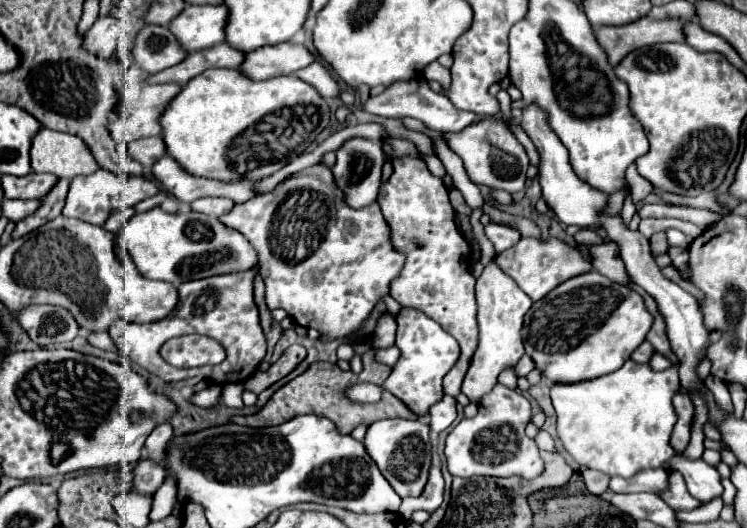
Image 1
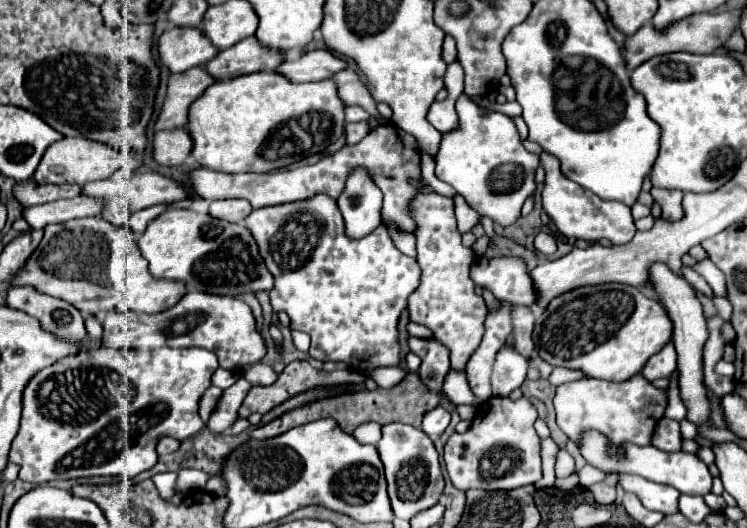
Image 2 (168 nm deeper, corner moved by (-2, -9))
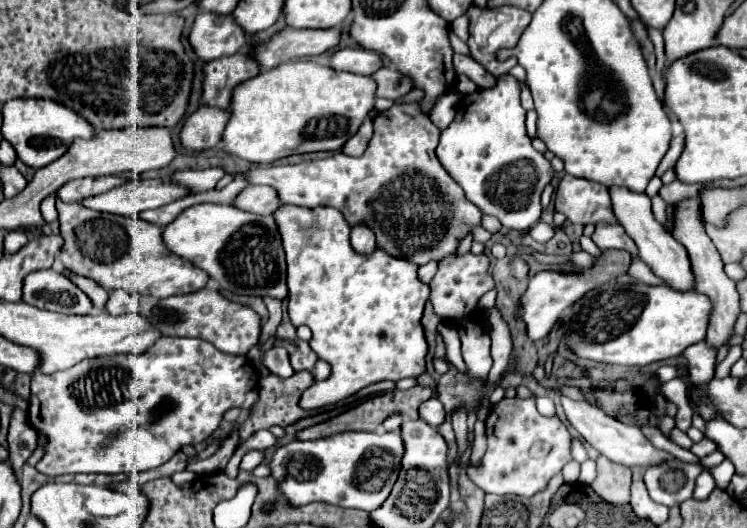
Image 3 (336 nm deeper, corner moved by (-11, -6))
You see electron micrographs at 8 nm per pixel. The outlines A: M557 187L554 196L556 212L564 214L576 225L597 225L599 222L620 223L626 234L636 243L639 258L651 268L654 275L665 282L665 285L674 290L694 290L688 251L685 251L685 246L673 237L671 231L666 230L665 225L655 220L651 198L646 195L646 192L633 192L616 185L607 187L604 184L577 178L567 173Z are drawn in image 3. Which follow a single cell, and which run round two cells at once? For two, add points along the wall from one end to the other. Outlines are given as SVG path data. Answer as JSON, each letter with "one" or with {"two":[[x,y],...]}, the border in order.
{"A":{"two":[[609,187],[607,191],[610,196],[611,209],[617,221]]}}

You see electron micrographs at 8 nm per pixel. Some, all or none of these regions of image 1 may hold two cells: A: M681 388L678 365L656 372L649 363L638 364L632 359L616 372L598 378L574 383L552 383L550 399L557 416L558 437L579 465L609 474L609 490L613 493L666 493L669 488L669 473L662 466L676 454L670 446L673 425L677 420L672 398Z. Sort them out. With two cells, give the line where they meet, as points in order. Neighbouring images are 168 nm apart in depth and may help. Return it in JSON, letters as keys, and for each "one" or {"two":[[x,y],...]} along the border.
{"A":{"two":[[661,467],[641,468],[628,477],[620,475],[611,477]]}}

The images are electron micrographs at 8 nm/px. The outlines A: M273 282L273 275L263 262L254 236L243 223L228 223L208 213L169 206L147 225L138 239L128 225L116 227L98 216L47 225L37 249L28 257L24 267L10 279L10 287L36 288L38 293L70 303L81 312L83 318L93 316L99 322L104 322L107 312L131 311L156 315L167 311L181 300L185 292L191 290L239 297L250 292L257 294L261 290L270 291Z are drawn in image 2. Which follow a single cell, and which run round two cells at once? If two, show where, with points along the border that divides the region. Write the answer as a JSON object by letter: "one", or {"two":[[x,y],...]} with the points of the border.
{"A":{"two":[[137,239],[136,245],[147,262],[148,271],[155,278],[179,280],[186,291]]}}

